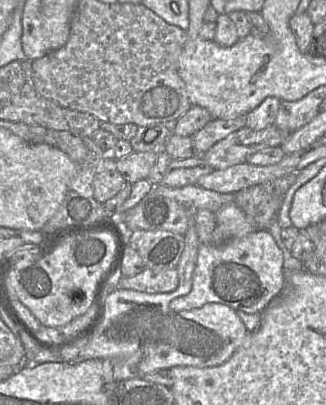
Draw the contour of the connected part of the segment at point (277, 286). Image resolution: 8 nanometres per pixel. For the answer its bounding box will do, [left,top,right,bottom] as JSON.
[169,230,284,314]

